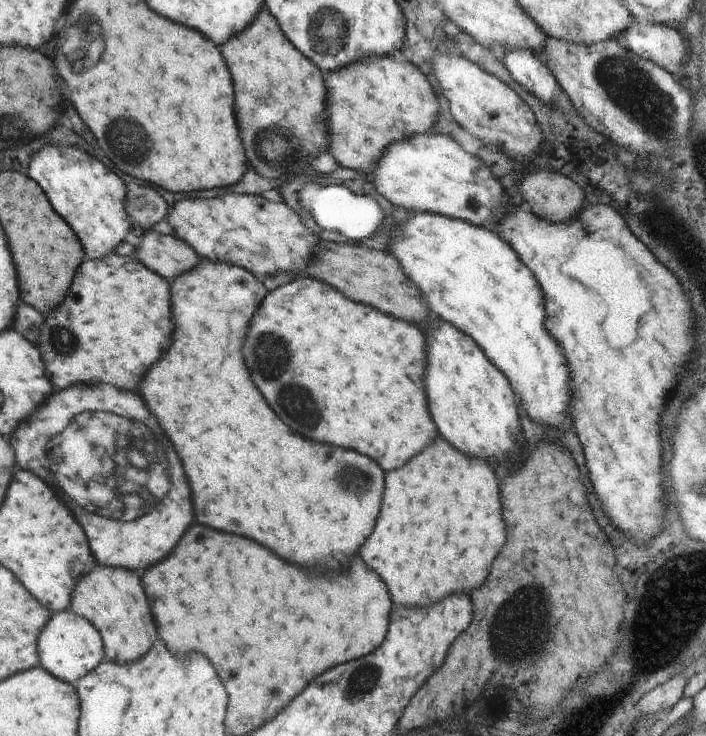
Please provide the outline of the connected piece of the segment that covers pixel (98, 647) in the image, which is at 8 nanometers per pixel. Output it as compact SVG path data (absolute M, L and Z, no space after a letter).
M70 608L52 612L51 619L42 629L37 640L40 666L57 679L77 686L79 680L92 672L105 658L103 640L96 627Z

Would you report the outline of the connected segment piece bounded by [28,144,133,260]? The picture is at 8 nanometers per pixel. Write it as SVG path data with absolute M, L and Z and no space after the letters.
M50 144L31 156L28 177L40 186L50 205L69 223L87 259L113 254L132 232L132 223L124 208L125 185L113 168L90 156L86 150L78 146L56 148Z

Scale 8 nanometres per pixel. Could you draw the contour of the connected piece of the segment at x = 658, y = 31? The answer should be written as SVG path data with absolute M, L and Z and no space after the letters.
M635 21L626 32L617 35L616 42L640 58L656 63L660 68L676 70L688 60L690 48L682 30L666 24Z

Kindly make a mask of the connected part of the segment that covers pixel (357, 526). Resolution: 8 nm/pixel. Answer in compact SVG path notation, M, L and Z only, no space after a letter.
M200 259L198 266L194 266L192 270L176 276L170 281L170 308L172 308L172 318L176 324L176 332L174 332L174 342L170 346L170 350L166 352L166 356L154 364L148 372L148 376L144 378L144 384L140 386L142 390L142 398L150 412L158 418L158 424L164 428L164 432L168 434L168 438L172 440L174 448L178 450L178 456L184 464L190 488L192 488L192 502L194 510L194 520L206 526L212 526L216 530L222 532L230 532L230 534L242 534L248 536L252 540L256 540L258 544L270 548L272 552L276 552L280 558L296 564L296 566L322 566L328 574L334 574L342 570L342 566L349 566L350 560L356 556L360 547L366 542L366 539L372 534L378 515L381 509L381 500L385 490L385 472L380 465L368 456L360 454L352 449L342 448L339 446L330 446L330 443L316 444L314 440L306 440L298 434L294 434L286 424L282 424L282 420L272 412L272 408L266 404L264 396L260 396L258 388L254 386L250 372L244 364L244 356L242 356L242 346L244 346L244 336L248 332L248 324L260 306L264 296L268 295L268 290L262 282L258 281L254 274L248 270L236 266L236 264L228 264L228 262L212 262L212 260Z

